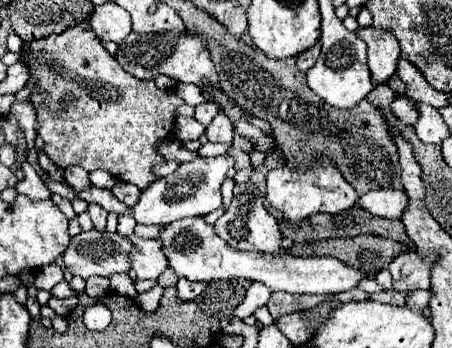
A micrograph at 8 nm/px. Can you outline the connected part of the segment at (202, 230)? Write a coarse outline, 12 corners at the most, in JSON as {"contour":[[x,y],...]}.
{"contour":[[203,218],[161,238],[177,276],[335,294],[363,272],[323,258],[245,252]]}

